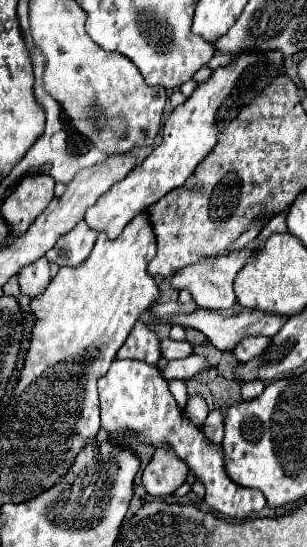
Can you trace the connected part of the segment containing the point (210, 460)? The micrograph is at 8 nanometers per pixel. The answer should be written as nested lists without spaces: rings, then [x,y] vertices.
[[[135,359],[125,361],[113,361],[107,375],[99,379],[99,399],[101,399],[101,429],[109,433],[109,437],[117,443],[123,441],[127,435],[133,435],[139,443],[159,447],[169,447],[179,459],[183,459],[189,465],[189,471],[197,481],[201,481],[207,489],[205,503],[233,519],[245,519],[257,511],[261,511],[267,501],[261,491],[257,489],[245,489],[237,483],[233,483],[223,469],[225,455],[223,445],[211,443],[203,429],[193,425],[185,415],[183,409],[173,399],[167,381],[163,379],[161,371],[155,365],[139,363]]]

